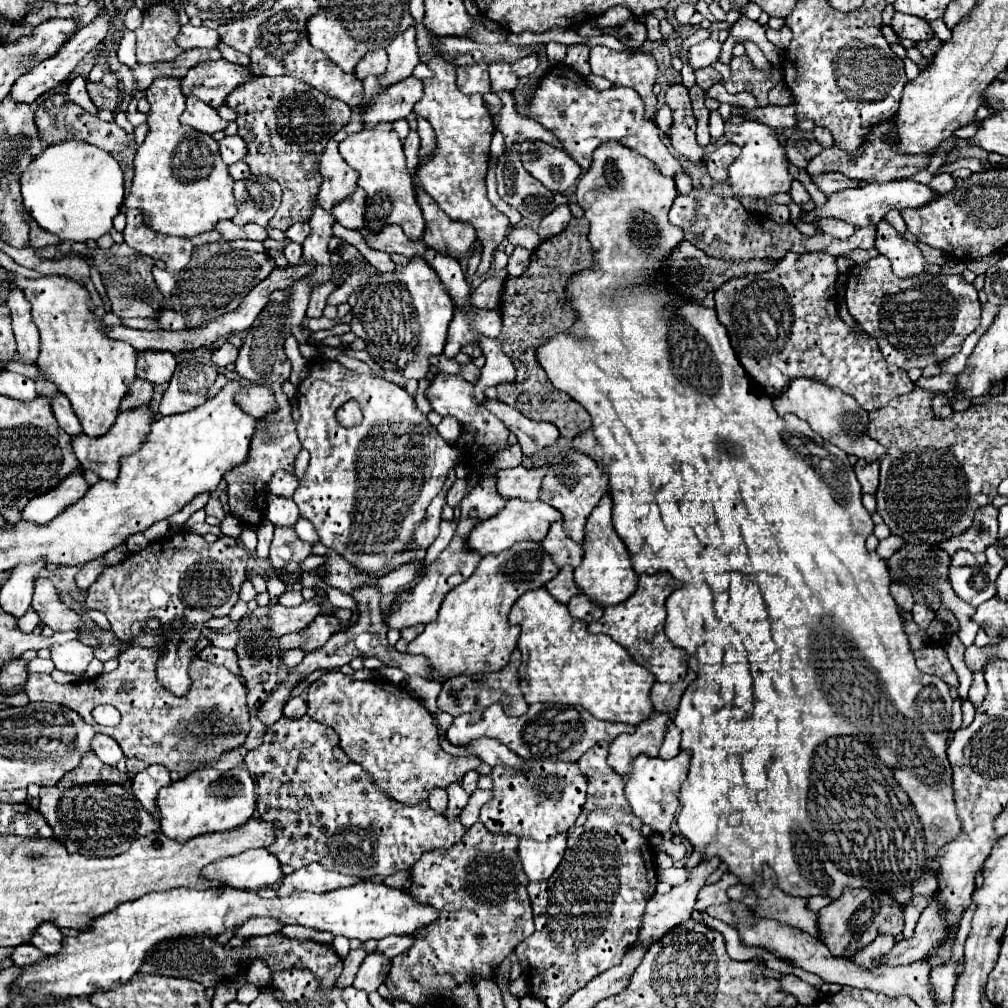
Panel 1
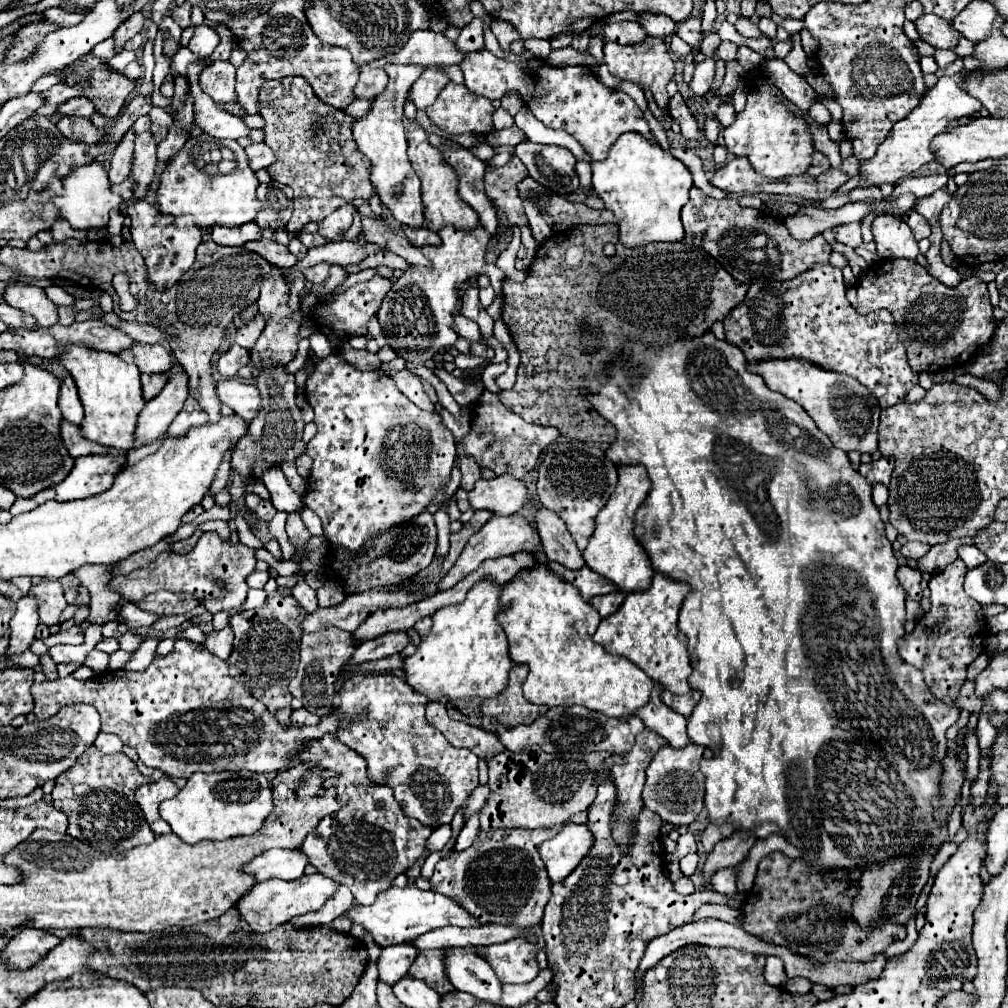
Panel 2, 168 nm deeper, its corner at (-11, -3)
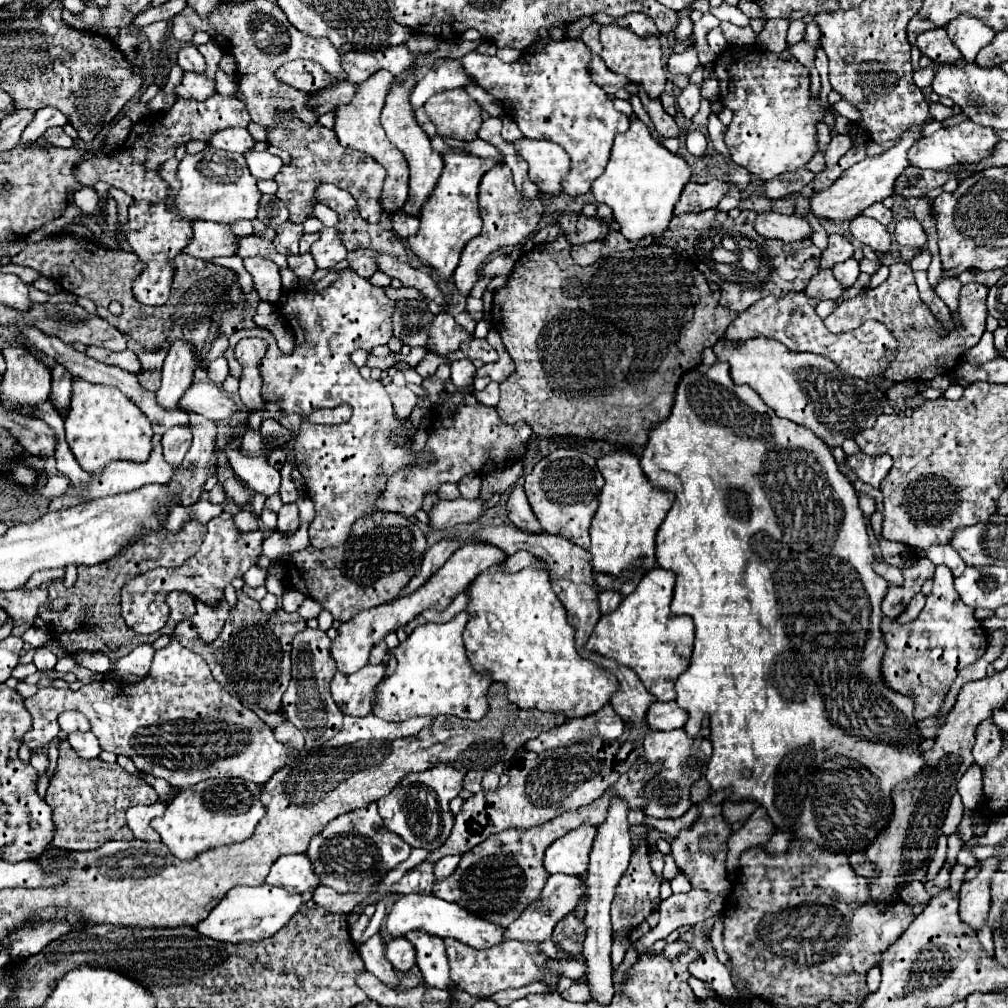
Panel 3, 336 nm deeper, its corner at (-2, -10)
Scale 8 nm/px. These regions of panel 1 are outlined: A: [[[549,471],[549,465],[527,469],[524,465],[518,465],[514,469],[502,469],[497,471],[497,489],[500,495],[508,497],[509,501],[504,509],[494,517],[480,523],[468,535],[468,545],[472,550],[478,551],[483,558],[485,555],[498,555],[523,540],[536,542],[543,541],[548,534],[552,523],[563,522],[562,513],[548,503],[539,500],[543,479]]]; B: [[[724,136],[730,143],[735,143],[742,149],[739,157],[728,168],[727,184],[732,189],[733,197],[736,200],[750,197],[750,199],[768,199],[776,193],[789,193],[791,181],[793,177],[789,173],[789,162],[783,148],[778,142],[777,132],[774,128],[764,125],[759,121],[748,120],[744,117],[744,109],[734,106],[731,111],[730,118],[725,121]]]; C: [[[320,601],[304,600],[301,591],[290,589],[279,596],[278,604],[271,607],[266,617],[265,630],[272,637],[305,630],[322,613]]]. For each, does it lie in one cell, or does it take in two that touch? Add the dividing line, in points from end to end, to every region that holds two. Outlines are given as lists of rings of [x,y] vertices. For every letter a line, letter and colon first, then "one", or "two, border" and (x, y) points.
A: two, border (509, 499), (517, 497), (530, 501), (538, 500)
B: one
C: two, border (304, 601), (294, 605), (283, 605), (278, 602)

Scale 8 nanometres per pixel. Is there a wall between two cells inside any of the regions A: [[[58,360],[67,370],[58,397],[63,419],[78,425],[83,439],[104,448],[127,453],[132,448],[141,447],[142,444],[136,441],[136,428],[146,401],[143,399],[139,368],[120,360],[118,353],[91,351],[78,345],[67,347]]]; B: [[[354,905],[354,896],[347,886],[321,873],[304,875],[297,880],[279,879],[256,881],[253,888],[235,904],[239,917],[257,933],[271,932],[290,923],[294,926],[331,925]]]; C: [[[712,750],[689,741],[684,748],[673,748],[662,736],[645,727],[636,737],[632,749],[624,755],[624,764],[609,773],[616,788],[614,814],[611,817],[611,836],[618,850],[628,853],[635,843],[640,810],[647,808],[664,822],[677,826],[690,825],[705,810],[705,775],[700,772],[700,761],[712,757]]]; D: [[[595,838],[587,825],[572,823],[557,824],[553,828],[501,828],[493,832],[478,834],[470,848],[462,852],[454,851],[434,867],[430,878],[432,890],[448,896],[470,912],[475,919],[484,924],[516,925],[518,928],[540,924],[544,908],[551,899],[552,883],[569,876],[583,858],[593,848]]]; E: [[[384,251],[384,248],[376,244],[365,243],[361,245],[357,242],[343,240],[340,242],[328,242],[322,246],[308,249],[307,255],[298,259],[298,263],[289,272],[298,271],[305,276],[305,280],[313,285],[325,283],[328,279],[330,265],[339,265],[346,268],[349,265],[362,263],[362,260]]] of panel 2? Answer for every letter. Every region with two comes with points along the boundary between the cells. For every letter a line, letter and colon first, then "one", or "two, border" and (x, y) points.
A: two, border (67, 373), (72, 377), (78, 399), (82, 405), (83, 417), (78, 425)
B: two, border (340, 885), (317, 910), (297, 915), (290, 922)
C: two, border (665, 744), (657, 750), (644, 769), (645, 780), (641, 790), (641, 799), (644, 806)
D: two, border (564, 824), (559, 831), (539, 847), (540, 857), (548, 878), (552, 882)
E: two, border (329, 265), (326, 261), (320, 261), (306, 267), (301, 272)

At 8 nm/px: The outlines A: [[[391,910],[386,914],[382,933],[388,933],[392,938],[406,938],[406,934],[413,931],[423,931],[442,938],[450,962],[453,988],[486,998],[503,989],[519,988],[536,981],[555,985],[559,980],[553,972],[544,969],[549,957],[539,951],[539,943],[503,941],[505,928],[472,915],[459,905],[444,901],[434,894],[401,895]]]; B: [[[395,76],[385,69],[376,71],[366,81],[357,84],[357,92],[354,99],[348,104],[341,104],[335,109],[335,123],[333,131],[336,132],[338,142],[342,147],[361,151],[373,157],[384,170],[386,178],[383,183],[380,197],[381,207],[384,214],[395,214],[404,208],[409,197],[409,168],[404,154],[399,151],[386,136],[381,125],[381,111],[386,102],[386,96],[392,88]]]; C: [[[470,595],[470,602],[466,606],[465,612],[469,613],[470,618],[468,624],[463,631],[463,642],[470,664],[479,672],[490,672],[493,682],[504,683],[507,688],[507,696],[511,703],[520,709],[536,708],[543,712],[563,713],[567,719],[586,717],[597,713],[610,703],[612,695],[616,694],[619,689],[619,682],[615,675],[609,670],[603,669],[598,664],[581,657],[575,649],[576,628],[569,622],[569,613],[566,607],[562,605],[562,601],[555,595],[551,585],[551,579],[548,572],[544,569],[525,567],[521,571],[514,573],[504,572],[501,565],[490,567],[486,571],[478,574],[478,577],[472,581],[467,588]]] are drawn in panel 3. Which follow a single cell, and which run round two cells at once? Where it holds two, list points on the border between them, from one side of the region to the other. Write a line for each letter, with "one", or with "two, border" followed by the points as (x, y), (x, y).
A: two, border (442, 939), (447, 937), (455, 938), (476, 948), (485, 948), (503, 941)
B: one
C: one

